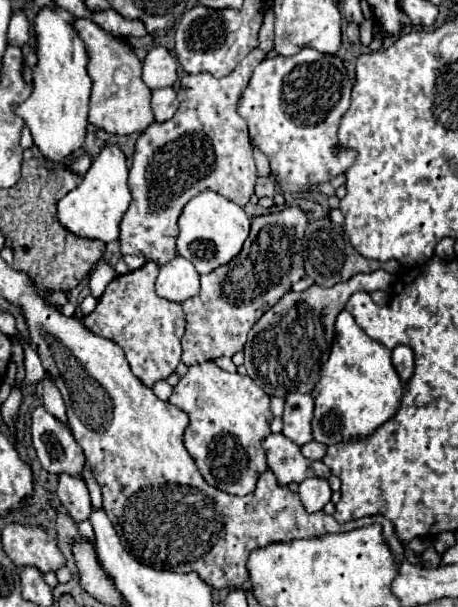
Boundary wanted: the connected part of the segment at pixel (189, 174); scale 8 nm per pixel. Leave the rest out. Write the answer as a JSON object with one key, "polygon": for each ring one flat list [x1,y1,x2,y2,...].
{"polygon":[[253,49,227,77,213,77,211,73,197,73,185,75,181,79,181,87,177,91,179,109,171,121,153,123,145,129,137,141,133,165,129,171,129,191,131,191,131,205,121,221,121,253,127,255,143,255,149,261,155,261,159,267,167,265,173,257,177,257,175,241,177,241,177,219,189,199,199,195,205,189,211,189,225,199,245,207,249,197,253,195,257,171,253,163,253,149,247,135,247,123,237,113,237,101,241,91,247,87,253,69,265,59,261,49]]}

